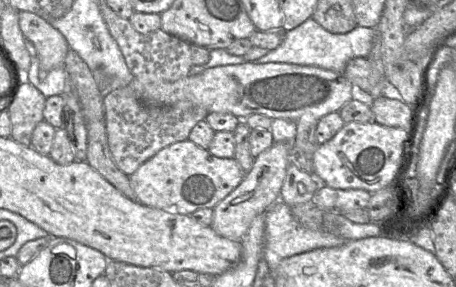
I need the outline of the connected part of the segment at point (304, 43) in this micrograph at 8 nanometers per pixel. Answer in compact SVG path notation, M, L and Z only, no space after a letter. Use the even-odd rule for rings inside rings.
M308 18L298 27L286 31L281 44L267 54L255 60L257 63L290 63L315 66L337 73L344 73L347 62L356 57L368 57L375 40L375 28L357 25L352 31L334 34L325 30L313 18Z

